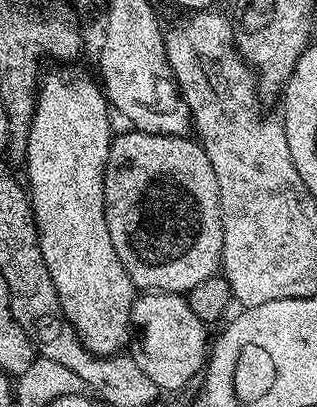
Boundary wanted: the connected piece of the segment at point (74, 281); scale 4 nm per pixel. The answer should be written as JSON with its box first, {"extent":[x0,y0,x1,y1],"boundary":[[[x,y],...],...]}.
{"extent":[23,65,135,356],"boundary":[[[57,65],[54,66],[54,71],[46,70],[44,72],[43,78],[40,80],[39,86],[37,88],[37,108],[33,110],[33,120],[29,126],[29,137],[25,141],[25,146],[23,148],[23,154],[25,154],[25,171],[29,174],[29,179],[27,178],[27,190],[29,192],[29,202],[33,205],[33,216],[37,222],[37,232],[39,233],[39,249],[43,249],[43,261],[47,261],[47,270],[51,273],[51,281],[55,281],[55,293],[59,293],[59,305],[63,309],[63,313],[67,317],[67,321],[71,321],[71,325],[77,330],[78,337],[81,338],[81,344],[86,347],[91,354],[95,356],[103,355],[115,355],[122,350],[121,347],[126,346],[127,340],[131,335],[131,328],[129,325],[129,318],[131,317],[131,309],[133,308],[133,301],[135,298],[135,288],[131,277],[127,277],[127,269],[123,269],[123,261],[119,261],[119,253],[115,253],[115,245],[111,245],[111,233],[107,233],[107,217],[105,216],[105,166],[107,165],[107,157],[109,156],[109,145],[115,134],[115,128],[113,128],[113,123],[109,120],[109,115],[111,116],[111,108],[108,99],[105,98],[104,90],[96,78],[93,79],[85,71],[80,71],[77,65]]]}

